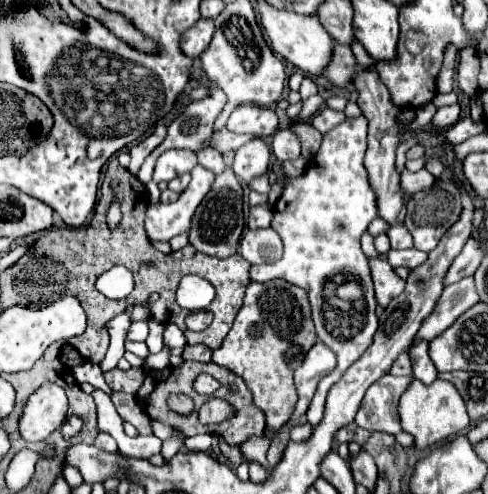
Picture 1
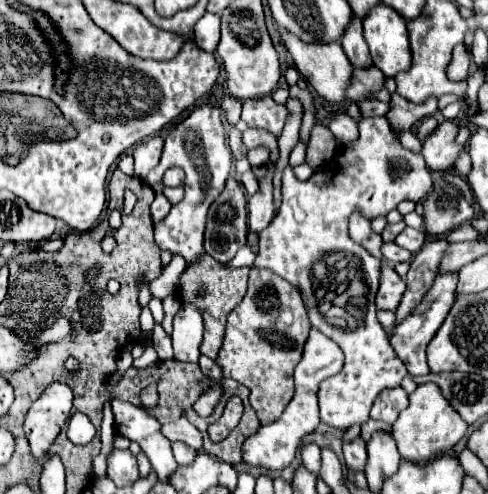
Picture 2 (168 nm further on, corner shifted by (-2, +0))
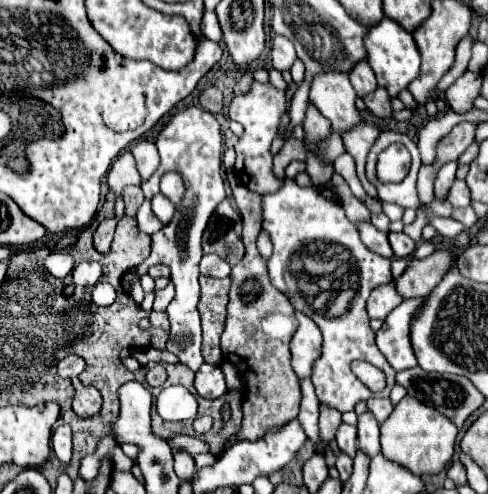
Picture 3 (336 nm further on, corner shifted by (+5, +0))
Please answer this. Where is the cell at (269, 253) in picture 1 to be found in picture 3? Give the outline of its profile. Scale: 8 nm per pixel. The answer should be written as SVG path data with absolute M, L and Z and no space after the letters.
M203 255L201 259L201 275L207 277L229 277L229 263L221 261L219 255Z

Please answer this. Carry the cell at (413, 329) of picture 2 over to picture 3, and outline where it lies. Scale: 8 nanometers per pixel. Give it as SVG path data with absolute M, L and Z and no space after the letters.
M405 299L393 309L383 327L377 331L377 347L395 371L417 365L417 359L413 359L413 349L409 347L409 319L421 303L423 299Z

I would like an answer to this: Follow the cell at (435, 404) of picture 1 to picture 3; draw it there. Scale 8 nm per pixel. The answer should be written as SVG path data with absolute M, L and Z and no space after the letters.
M405 395L393 409L387 421L381 423L381 451L383 457L389 461L395 461L397 465L409 469L411 473L423 477L423 475L437 475L443 471L443 467L453 457L457 427L433 411L431 407L425 407L423 403L417 403L417 399L411 399Z

